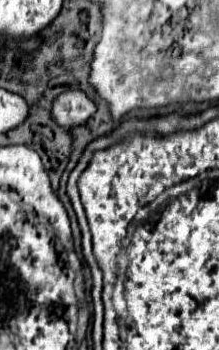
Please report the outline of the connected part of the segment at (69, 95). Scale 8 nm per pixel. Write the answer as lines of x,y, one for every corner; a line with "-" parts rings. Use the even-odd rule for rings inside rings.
72,89
60,93
50,107
50,117
60,127
78,127
94,117
98,105
84,91

